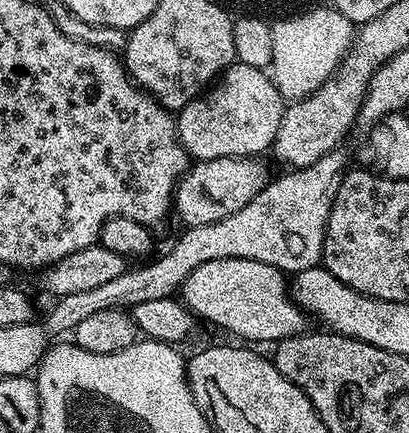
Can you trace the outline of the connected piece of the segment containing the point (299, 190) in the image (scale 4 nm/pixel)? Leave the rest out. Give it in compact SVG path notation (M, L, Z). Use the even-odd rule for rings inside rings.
M342 146L336 147L304 169L286 172L288 174L276 180L271 179L244 208L223 220L215 221L213 225L196 225L183 229L174 247L159 260L146 264L143 268L129 267L117 279L110 280L99 288L57 299L56 308L50 312L49 330L56 334L63 327L64 331L71 332L79 321L89 317L91 313L131 308L142 302L173 297L194 269L210 260L256 259L259 263L278 267L285 274L295 274L319 265L323 259L329 212L350 164L350 156L344 149Z

